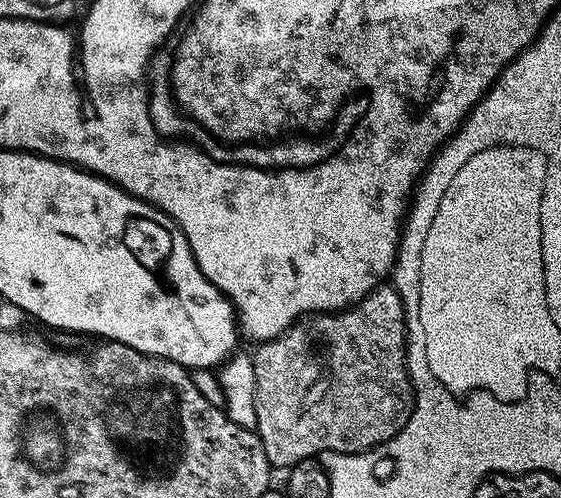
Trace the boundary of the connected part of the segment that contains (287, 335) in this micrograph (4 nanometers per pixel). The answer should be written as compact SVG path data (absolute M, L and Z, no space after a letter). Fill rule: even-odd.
M382 283L356 305L336 313L315 313L306 315L295 322L289 329L284 329L279 336L270 341L260 342L252 350L251 356L255 369L255 432L263 443L263 451L267 455L270 466L274 470L288 470L300 461L316 458L317 453L332 455L335 453L366 453L377 445L387 443L407 423L413 410L413 381L409 378L409 365L405 361L405 308L392 284Z

